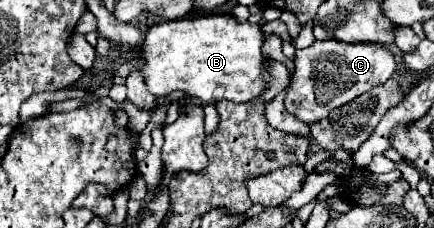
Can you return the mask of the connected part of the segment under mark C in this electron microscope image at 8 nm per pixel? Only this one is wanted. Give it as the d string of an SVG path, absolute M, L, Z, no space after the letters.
M337 39L315 41L307 49L297 49L293 57L295 69L291 77L291 87L285 95L285 109L299 121L311 125L329 111L353 101L355 97L367 93L369 89L385 83L393 77L397 65L391 49L379 43L343 43Z

